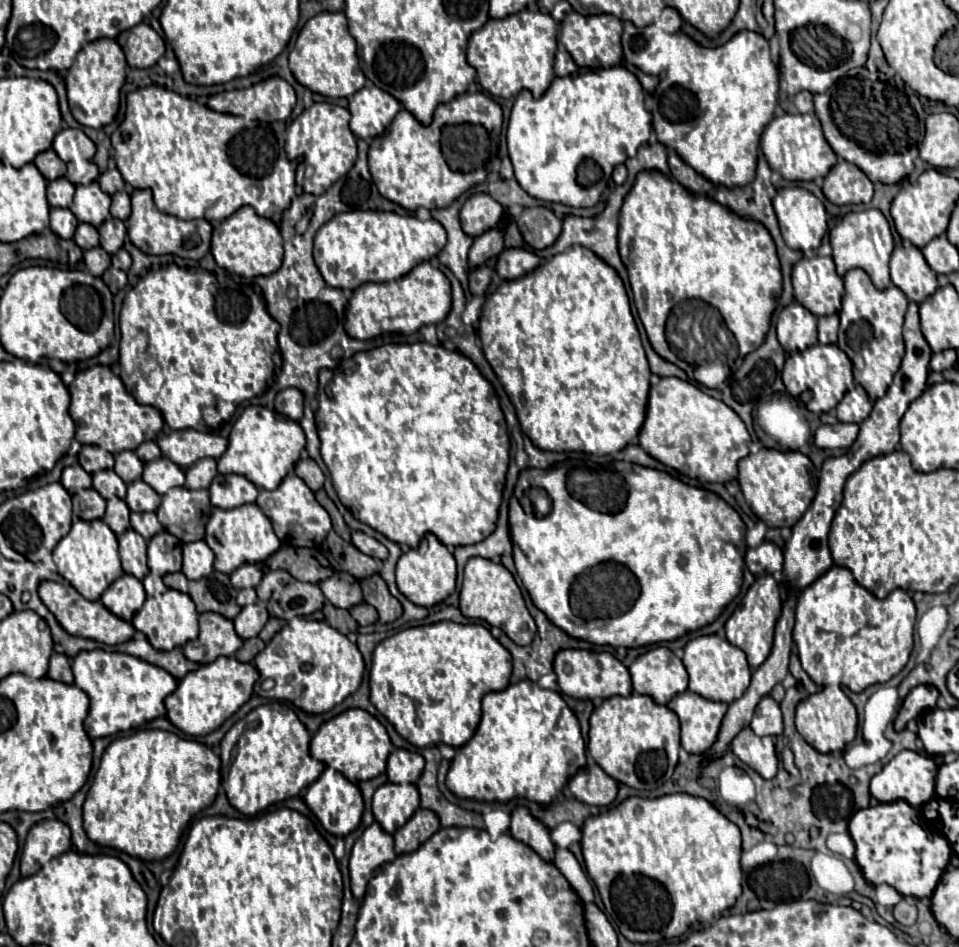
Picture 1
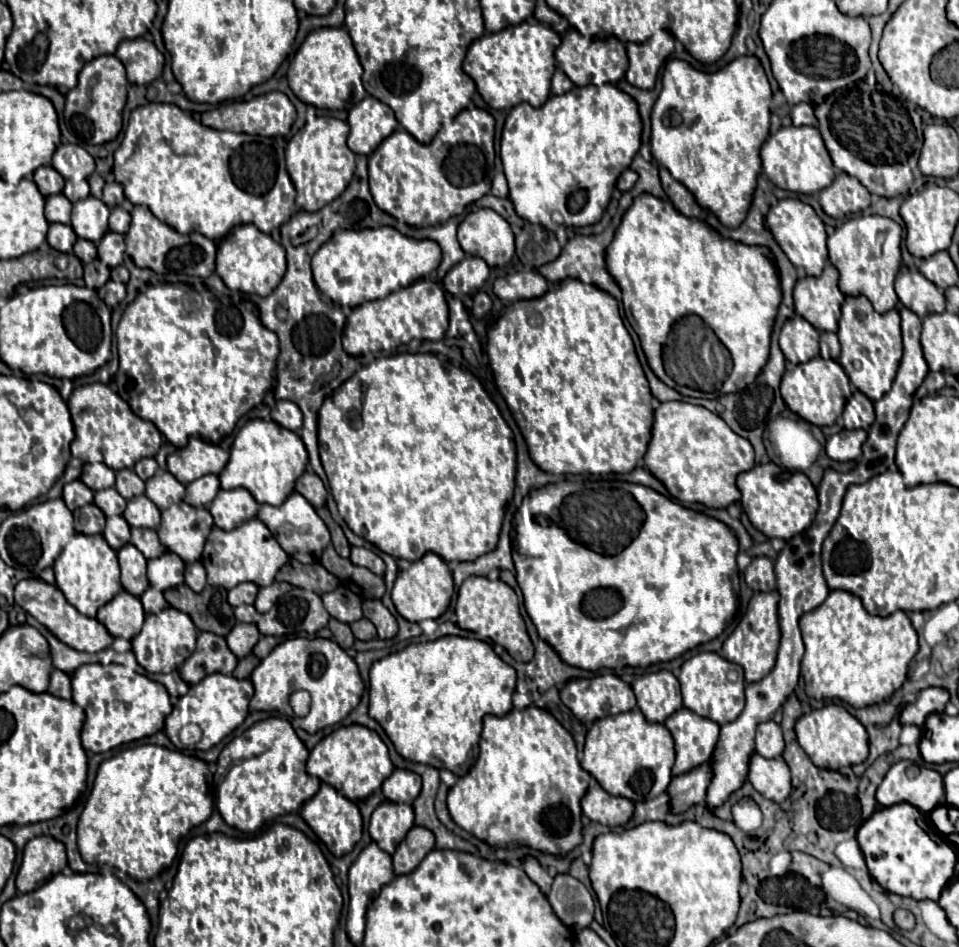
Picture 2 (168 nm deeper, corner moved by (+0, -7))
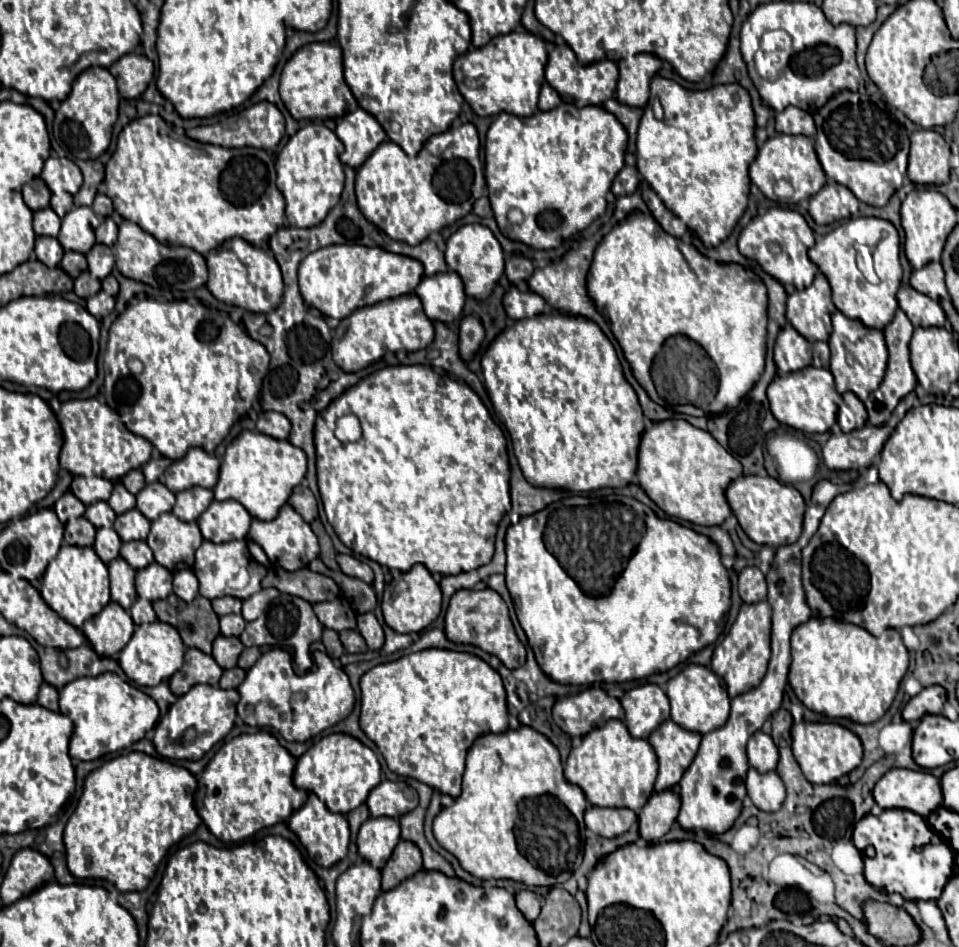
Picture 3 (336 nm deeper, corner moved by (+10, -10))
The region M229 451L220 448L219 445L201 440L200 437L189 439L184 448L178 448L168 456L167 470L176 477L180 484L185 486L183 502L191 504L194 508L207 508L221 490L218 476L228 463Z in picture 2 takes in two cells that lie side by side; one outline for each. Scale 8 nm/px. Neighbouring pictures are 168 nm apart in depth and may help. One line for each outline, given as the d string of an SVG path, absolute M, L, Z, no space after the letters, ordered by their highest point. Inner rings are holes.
M193 437L184 448L178 448L168 456L167 470L180 484L186 486L206 474L219 476L229 456L229 451L219 445Z
M206 474L198 480L194 480L185 486L185 495L183 502L191 504L194 508L207 508L221 490L221 484L218 476Z

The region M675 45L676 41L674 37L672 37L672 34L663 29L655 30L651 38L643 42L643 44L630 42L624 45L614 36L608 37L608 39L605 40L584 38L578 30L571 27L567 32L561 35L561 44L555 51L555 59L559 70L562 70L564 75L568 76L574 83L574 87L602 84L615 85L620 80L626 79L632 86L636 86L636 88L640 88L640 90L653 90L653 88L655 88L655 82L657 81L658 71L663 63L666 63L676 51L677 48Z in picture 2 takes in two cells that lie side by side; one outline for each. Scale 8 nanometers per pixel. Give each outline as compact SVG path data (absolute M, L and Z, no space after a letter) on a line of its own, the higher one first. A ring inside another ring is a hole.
M568 29L561 35L560 47L555 51L555 59L559 70L574 83L574 87L589 85L617 84L625 79L629 68L626 45L614 36L605 40L584 38L578 30Z
M657 29L643 44L627 43L629 68L625 73L627 82L640 90L655 88L658 71L676 51L676 41L670 32Z

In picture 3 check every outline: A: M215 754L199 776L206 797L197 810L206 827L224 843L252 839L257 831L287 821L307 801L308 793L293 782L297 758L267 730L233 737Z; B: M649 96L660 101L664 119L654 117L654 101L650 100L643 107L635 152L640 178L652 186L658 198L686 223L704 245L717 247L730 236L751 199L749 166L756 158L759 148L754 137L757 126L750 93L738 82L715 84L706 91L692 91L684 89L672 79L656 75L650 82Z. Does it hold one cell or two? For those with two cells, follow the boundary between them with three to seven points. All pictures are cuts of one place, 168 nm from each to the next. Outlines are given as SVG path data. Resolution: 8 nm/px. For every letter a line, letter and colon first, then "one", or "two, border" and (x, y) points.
A: one
B: one

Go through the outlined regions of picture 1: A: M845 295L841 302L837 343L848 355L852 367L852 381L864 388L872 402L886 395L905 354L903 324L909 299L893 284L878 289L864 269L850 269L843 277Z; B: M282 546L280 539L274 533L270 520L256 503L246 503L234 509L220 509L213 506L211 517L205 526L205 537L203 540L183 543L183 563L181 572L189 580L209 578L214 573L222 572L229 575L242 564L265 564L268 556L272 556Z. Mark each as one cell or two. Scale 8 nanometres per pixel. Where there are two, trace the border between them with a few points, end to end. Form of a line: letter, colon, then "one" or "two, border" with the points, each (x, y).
A: one
B: two, border (203, 539), (213, 552), (213, 567), (216, 572)

